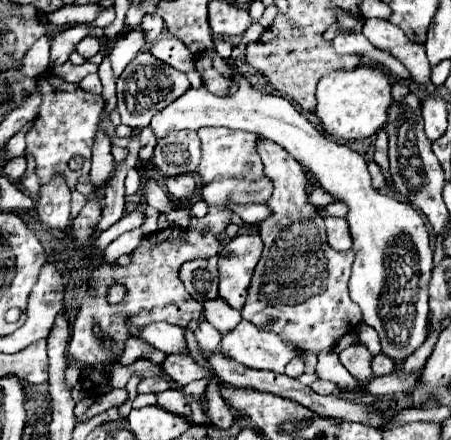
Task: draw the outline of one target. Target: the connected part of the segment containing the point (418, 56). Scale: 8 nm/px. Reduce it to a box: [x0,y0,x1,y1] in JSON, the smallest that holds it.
[363,19,431,87]

